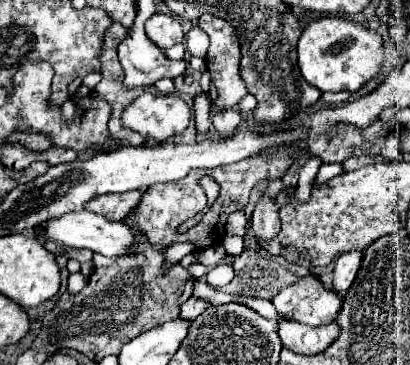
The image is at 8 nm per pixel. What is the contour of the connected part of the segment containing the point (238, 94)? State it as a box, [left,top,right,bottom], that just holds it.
[199,16,247,108]

